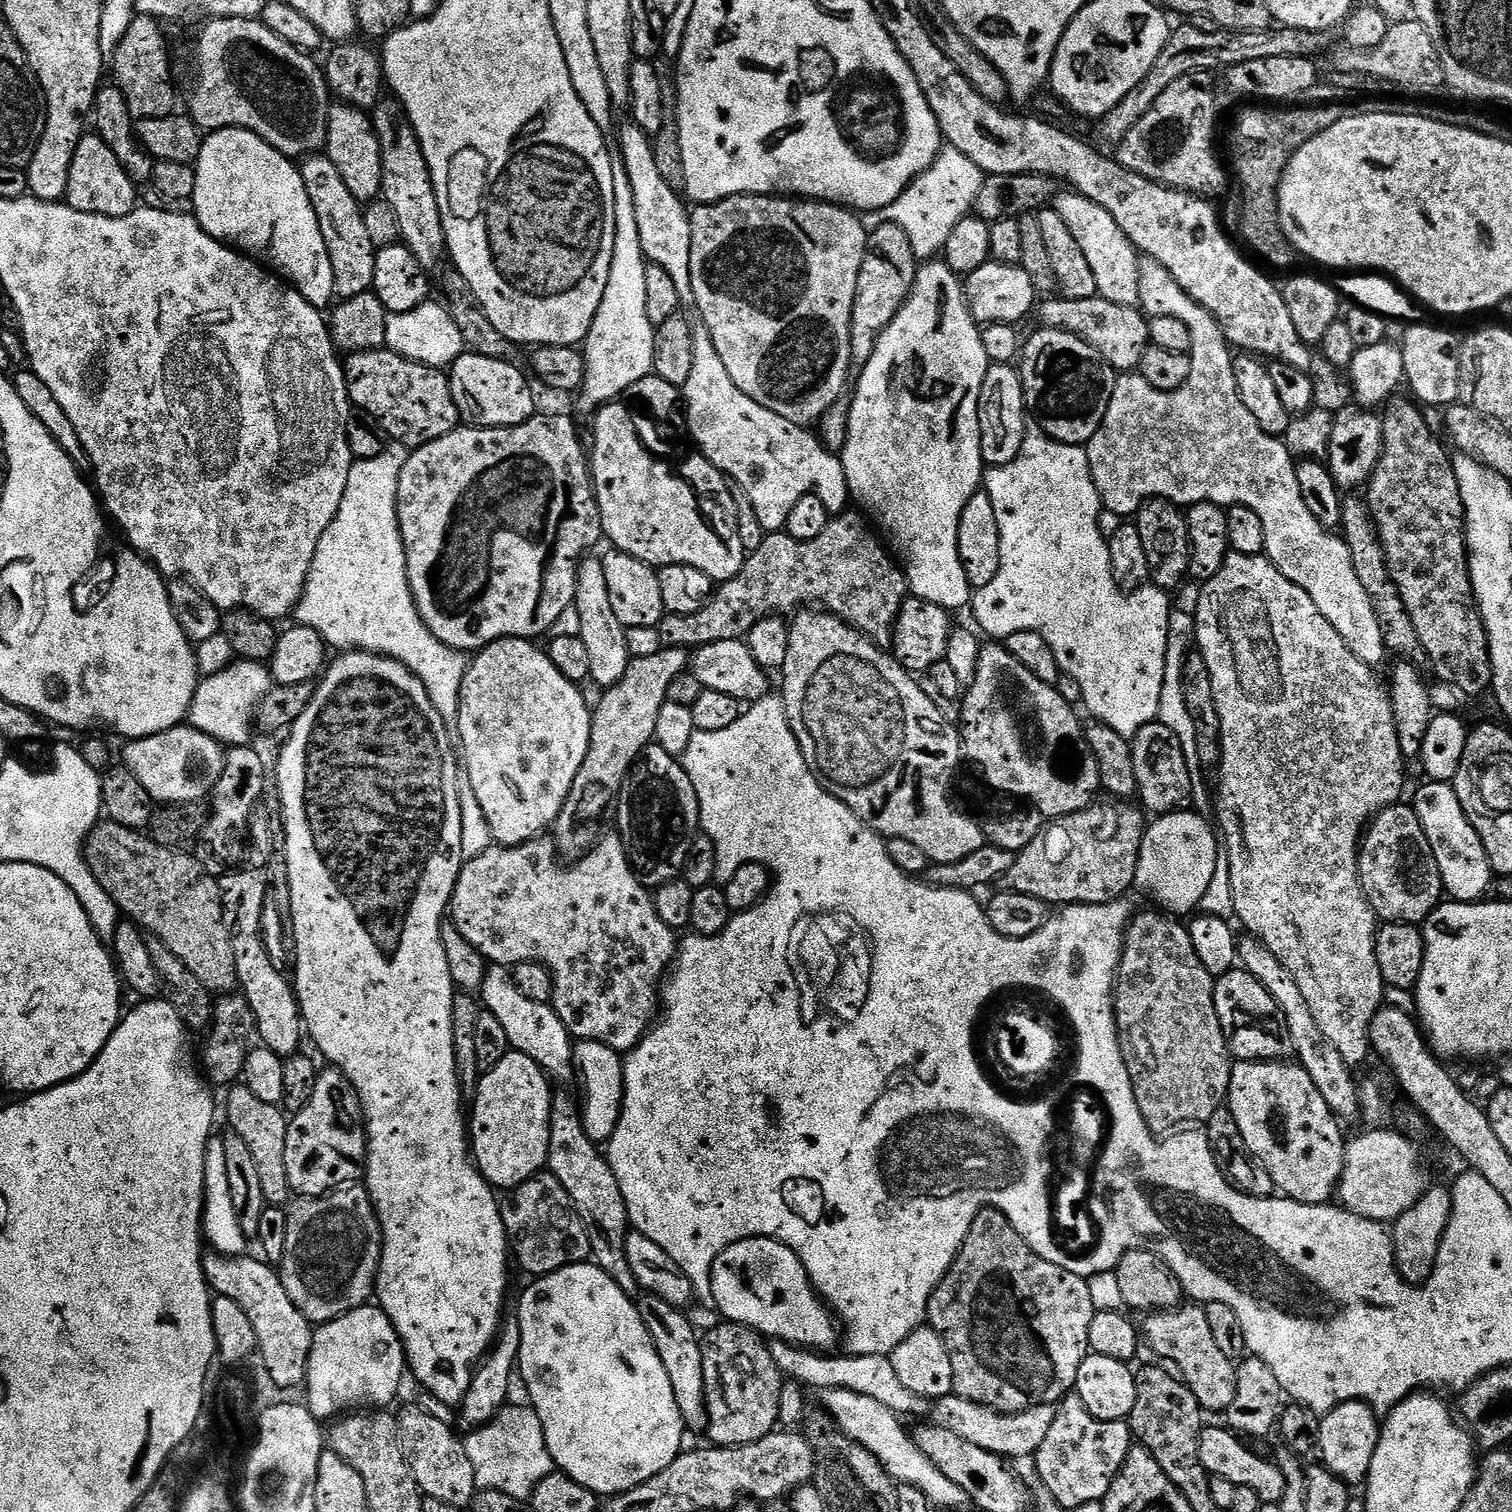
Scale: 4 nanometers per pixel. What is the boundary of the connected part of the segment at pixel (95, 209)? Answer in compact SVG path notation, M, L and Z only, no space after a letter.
M85 134L74 150L66 203L74 210L95 216L125 216L136 211L137 185L116 157L113 149L97 134Z

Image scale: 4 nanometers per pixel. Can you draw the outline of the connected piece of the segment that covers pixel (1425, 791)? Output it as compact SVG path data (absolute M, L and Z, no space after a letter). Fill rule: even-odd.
M1428 782L1416 792L1414 807L1418 814L1418 822L1422 822L1422 830L1430 842L1430 850L1438 862L1438 870L1442 874L1444 891L1457 904L1474 904L1485 899L1484 891L1491 889L1494 884L1492 864L1488 861L1486 850L1474 830L1474 826L1468 821L1468 815L1462 810L1462 802L1458 802L1458 794L1453 790L1451 783L1436 784L1440 782Z

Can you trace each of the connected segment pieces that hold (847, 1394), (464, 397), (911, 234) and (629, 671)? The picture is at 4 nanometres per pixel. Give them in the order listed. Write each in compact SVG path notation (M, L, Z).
M830 1389L825 1391L822 1397L824 1397L825 1406L832 1411L832 1416L836 1419L835 1427L845 1436L851 1437L873 1452L893 1481L909 1484L922 1490L928 1503L937 1509L969 1507L970 1501L966 1491L962 1490L962 1486L955 1485L946 1478L945 1474L942 1474L942 1470L930 1459L927 1451L921 1445L919 1448L908 1437L907 1430L900 1425L901 1417L884 1406L882 1402L863 1397L862 1394L852 1393L848 1389Z
M465 351L450 365L452 397L461 421L474 428L513 428L537 415L536 400L527 378L520 372L512 375L508 372L501 360L470 351Z
M945 147L936 157L936 163L917 176L890 206L863 213L864 228L871 234L878 230L878 226L902 226L902 230L906 230L906 238L910 238L917 261L927 261L930 256L928 248L943 249L946 238L950 238L950 230L954 230L954 226L973 211L976 195L978 190L982 190L985 179L984 171L962 154L962 150Z
M661 647L659 651L640 656L637 660L636 657L629 659L622 678L594 704L588 753L554 825L554 843L565 861L581 860L593 847L592 832L584 824L598 823L607 814L608 807L616 799L621 799L628 777L632 775L636 761L641 759L643 752L640 751L653 743L658 710L662 710L668 700L670 682L689 671L689 649Z

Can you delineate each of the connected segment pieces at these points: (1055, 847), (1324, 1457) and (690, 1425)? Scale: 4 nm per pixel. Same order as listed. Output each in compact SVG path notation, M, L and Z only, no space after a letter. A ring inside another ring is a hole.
M1094 802L1086 810L1053 819L1030 846L1016 853L1014 866L1004 875L1003 887L1010 892L1030 894L1030 898L1038 898L1049 906L1109 904L1121 899L1127 893L1124 891L1136 882L1136 867L1146 831L1145 813L1139 807L1131 808L1128 802L1100 803Z
M1351 1400L1338 1405L1320 1421L1319 1459L1325 1468L1329 1468L1349 1486L1363 1485L1370 1470L1370 1462L1374 1462L1374 1450L1380 1441L1382 1427L1381 1421L1376 1419L1378 1413L1375 1408L1362 1400Z
M641 1296L638 1300L640 1317L658 1350L658 1358L662 1358L662 1366L666 1366L666 1375L670 1378L670 1386L674 1386L674 1398L678 1402L685 1429L689 1433L703 1433L708 1427L708 1403L702 1368L701 1337L698 1332L696 1336L691 1322L683 1316L684 1312L679 1307L664 1301L660 1296Z

